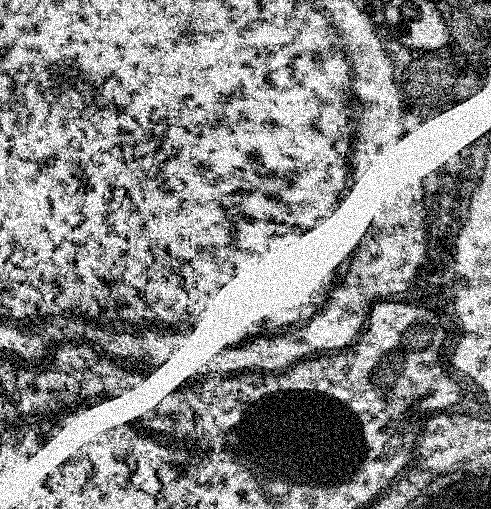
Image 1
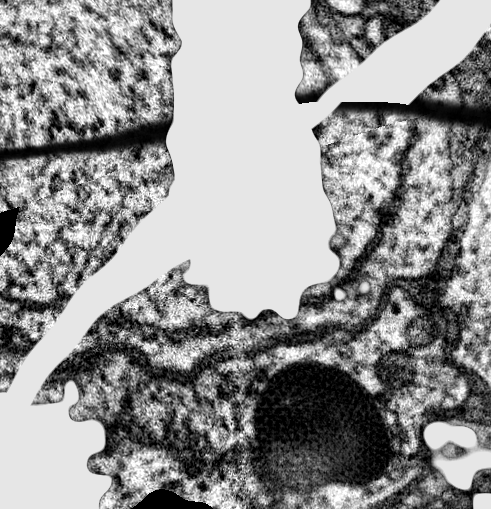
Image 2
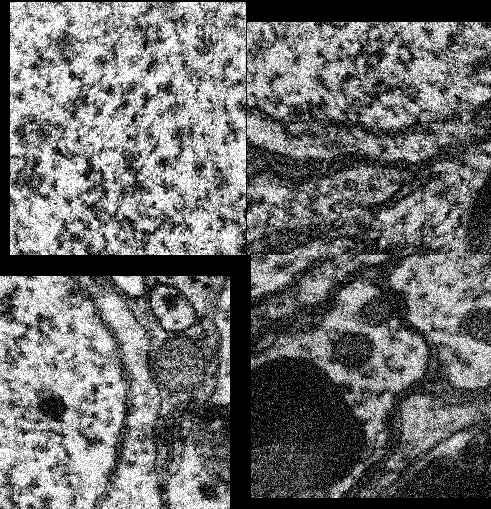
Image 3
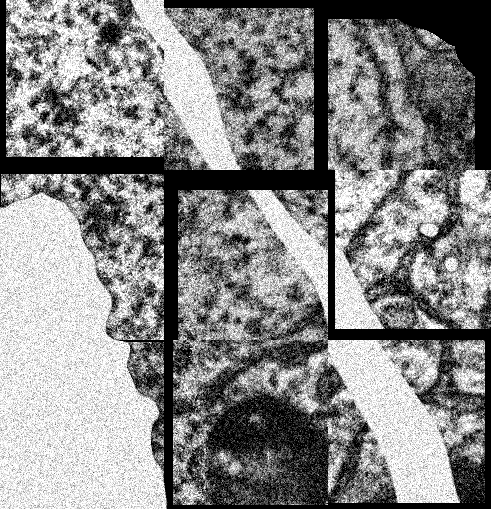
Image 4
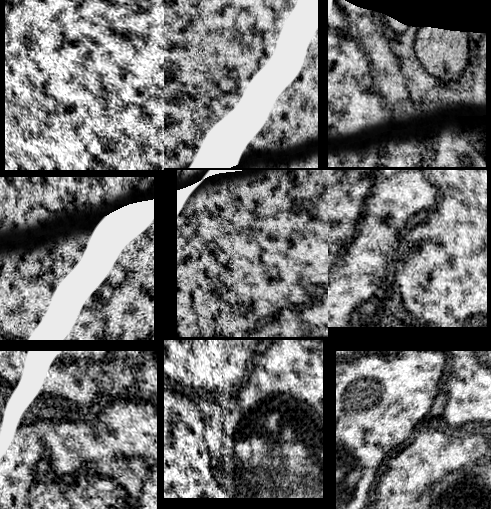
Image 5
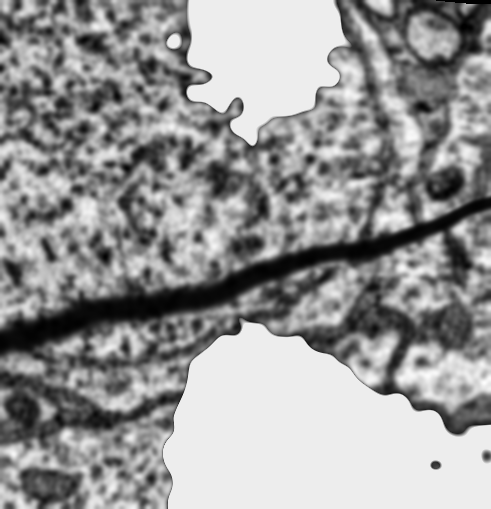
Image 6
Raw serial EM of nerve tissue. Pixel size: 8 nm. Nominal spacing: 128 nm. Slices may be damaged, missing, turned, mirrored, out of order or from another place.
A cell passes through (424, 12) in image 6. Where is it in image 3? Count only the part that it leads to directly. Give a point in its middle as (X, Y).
(173, 311)

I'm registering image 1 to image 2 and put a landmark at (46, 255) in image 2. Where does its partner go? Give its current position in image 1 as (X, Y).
(27, 284)

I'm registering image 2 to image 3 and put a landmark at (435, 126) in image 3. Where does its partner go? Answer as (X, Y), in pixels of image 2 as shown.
(202, 339)

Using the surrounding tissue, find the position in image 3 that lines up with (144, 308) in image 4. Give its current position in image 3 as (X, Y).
(419, 65)

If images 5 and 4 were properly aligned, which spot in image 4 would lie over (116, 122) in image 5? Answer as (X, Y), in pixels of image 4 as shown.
(100, 108)

